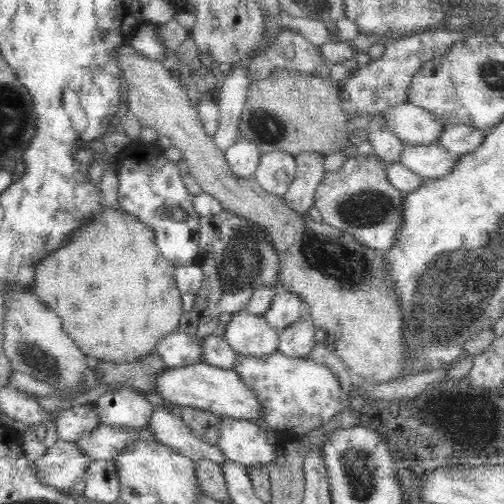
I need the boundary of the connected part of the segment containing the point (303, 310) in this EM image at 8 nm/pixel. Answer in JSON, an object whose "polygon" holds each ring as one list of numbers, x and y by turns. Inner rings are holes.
{"polygon":[[279,289,263,316,272,328,280,332,307,317,307,312,306,304,303,304,300,295]]}

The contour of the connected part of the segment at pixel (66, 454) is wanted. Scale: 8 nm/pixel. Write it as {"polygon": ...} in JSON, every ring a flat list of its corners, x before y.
{"polygon":[[58,439,34,463,36,463,38,479,43,484,66,493,72,490,77,481,83,479,91,461,74,441]]}

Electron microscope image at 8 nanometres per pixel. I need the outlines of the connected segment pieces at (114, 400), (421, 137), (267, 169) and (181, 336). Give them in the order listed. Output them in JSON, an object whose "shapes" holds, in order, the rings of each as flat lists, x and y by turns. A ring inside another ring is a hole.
{"shapes":[[[128,386,104,393,93,404,100,423,128,428,146,427,155,408,143,392]],[[408,101,388,108,382,116,386,119,386,128,408,145,436,143,436,138,446,128,434,113]],[[280,150,261,155,253,178,266,192,281,197,296,178,295,155]],[[182,331,166,334,157,343,154,353,158,354,167,368,180,368,203,362,202,338]]]}

